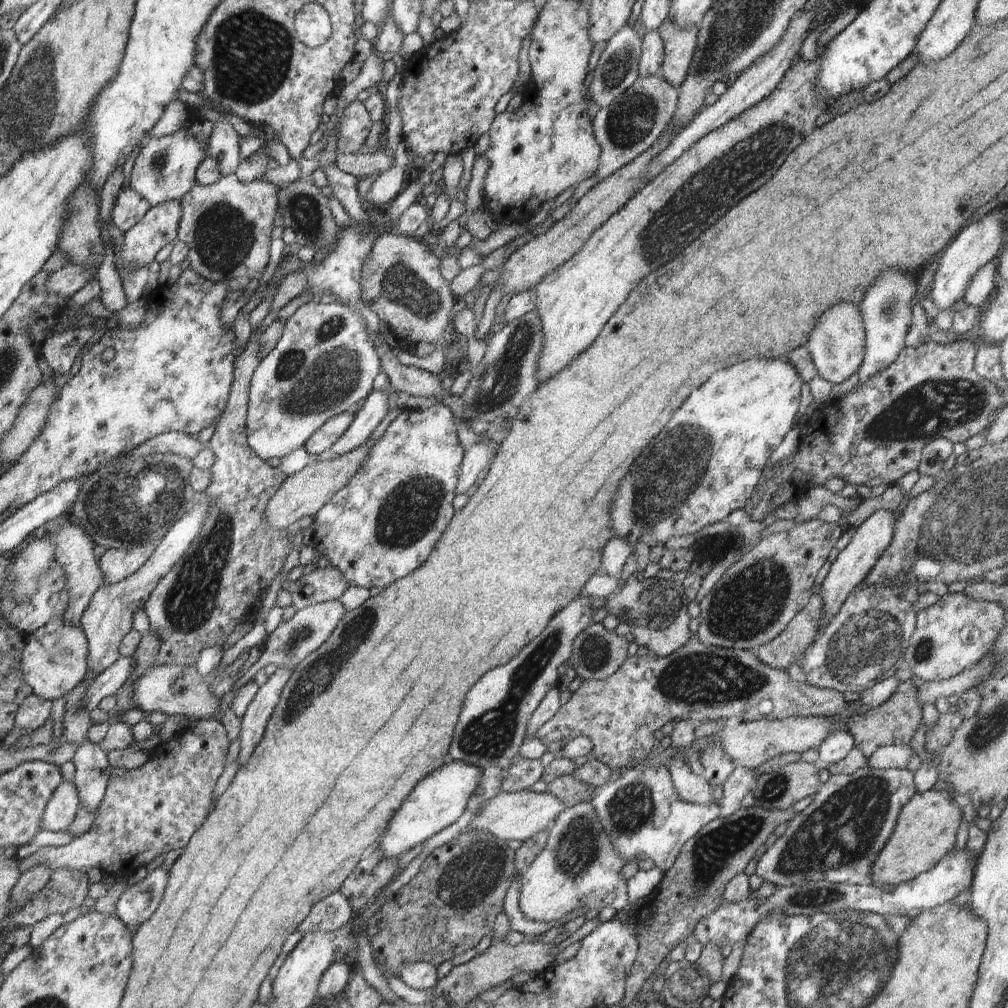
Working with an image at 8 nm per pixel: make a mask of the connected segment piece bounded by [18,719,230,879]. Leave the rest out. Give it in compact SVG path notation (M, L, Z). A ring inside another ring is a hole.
M200 719L189 730L177 729L173 735L169 740L162 740L142 766L126 770L111 767L105 797L94 813L92 828L67 845L42 847L32 856L18 859L20 873L24 874L26 870L42 864L52 871L100 868L108 876L128 879L140 868L146 868L157 856L185 848L211 811L214 788L225 767L230 739L224 725L216 719Z

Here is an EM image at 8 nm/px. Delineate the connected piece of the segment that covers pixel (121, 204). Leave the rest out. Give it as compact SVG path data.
M128 186L128 188L122 188L115 198L112 222L116 228L125 233L132 226L138 224L148 210L150 210L150 204Z

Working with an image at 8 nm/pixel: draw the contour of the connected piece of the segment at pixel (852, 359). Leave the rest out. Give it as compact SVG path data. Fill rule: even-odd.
M836 304L836 308L830 308L830 312L818 318L818 322L810 332L806 347L810 351L818 375L826 381L840 382L848 380L862 366L862 360L866 354L864 340L866 340L866 330L857 305Z

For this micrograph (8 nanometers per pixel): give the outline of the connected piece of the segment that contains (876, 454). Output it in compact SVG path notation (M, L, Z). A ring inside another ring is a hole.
M974 338L952 344L938 344L930 339L916 348L905 346L888 368L870 376L861 386L854 386L846 396L824 403L819 410L816 424L810 420L800 426L801 442L799 450L792 454L792 458L776 468L764 468L758 487L744 504L744 521L760 521L772 514L776 509L771 501L772 497L783 486L787 489L792 487L797 494L796 499L806 494L809 488L824 488L826 481L834 477L844 480L846 486L865 484L873 488L881 483L882 486L889 486L898 483L906 473L917 470L922 450L932 440L946 438L953 443L965 443L968 438L985 430L994 420L992 415L1004 403L1004 392L976 372L977 348L978 343Z

